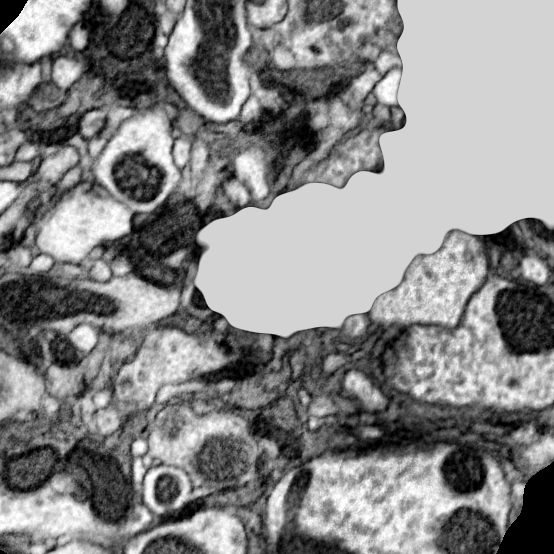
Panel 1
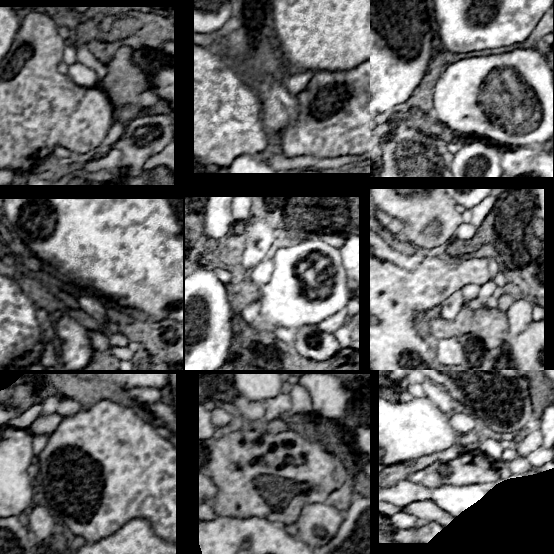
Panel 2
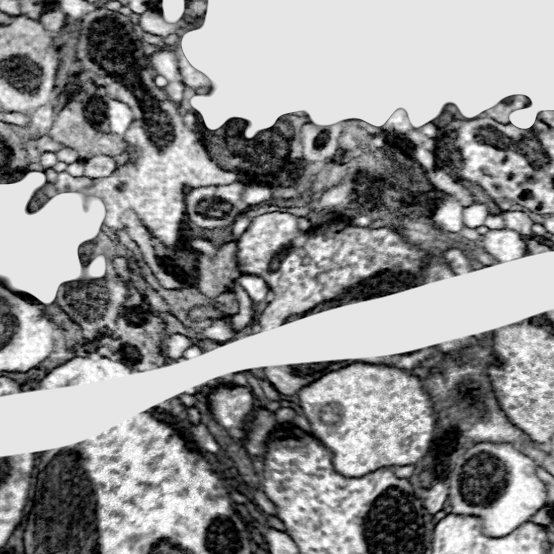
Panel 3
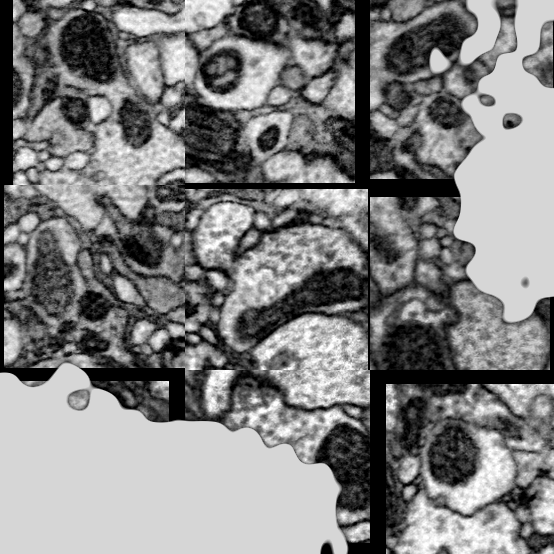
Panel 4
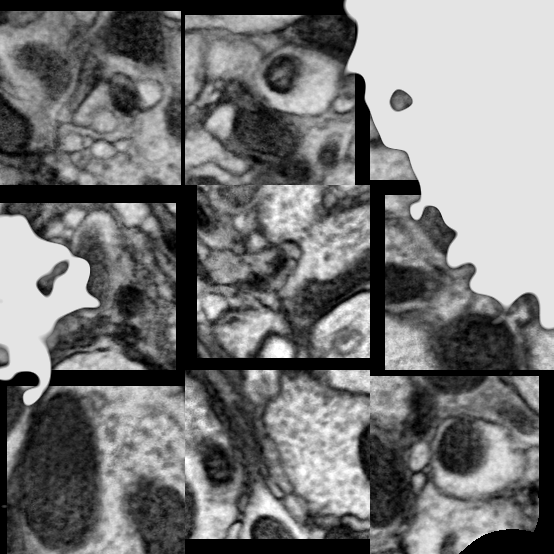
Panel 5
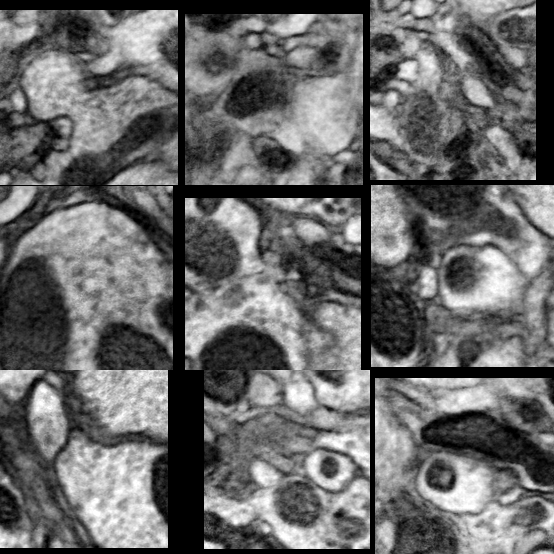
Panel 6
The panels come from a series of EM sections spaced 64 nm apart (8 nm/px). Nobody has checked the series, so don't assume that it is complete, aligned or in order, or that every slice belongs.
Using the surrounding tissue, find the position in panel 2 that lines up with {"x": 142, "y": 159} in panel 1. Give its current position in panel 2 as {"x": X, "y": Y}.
{"x": 299, "y": 289}

